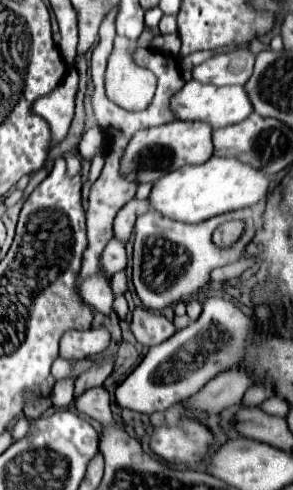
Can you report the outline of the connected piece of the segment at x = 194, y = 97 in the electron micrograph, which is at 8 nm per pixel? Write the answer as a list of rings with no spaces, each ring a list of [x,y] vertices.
[[[187,81],[183,89],[171,97],[171,111],[175,111],[175,119],[205,121],[205,123],[211,123],[213,129],[219,129],[219,127],[227,127],[247,119],[249,113],[253,113],[253,107],[241,85],[215,87],[215,85],[207,85],[199,81]]]

